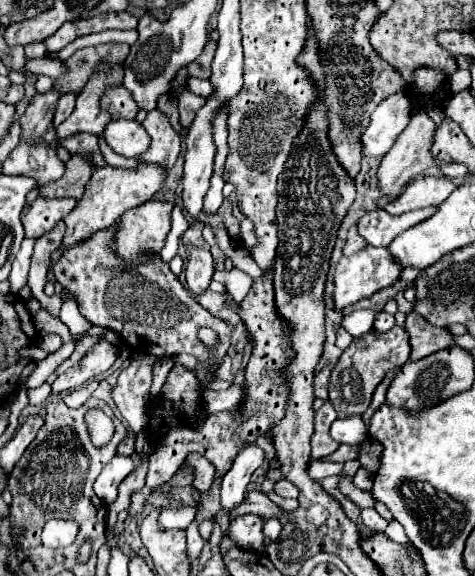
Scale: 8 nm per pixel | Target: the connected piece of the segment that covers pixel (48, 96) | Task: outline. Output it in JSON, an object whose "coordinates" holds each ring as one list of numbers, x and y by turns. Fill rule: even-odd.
{"coordinates":[[51,88,45,94,35,94,25,110,25,114,19,118,19,124,23,128,21,140,31,142,35,138,45,138,47,142,57,140,57,132,53,126,53,116,59,100,59,90]]}

